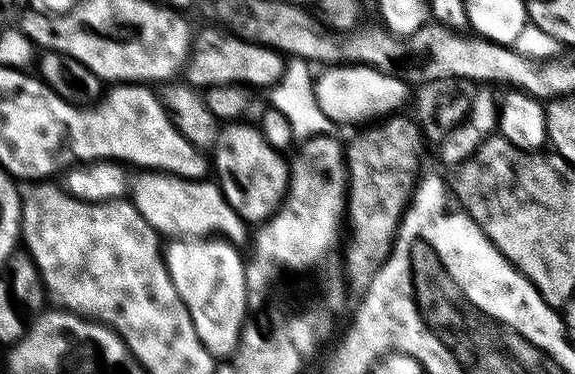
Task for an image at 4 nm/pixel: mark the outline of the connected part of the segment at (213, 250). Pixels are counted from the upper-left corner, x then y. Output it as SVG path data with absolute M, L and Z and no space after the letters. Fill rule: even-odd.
M190 237L182 242L177 269L179 296L195 322L196 334L205 352L216 358L232 355L249 310L244 261L240 260L234 245L219 238Z

